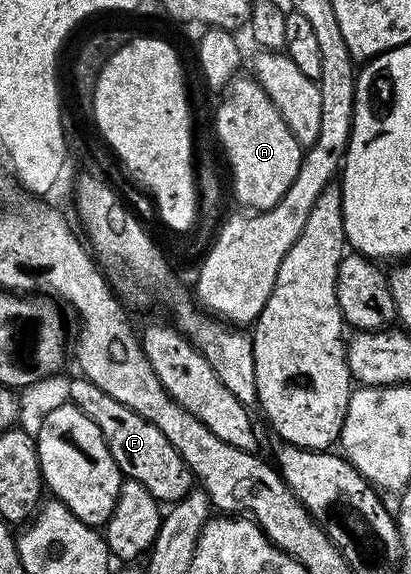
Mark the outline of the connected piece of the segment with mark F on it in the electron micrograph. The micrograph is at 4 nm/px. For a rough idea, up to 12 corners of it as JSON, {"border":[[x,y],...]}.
{"border":[[85,379],[69,400],[100,427],[123,478],[160,503],[196,478],[160,427]]}

